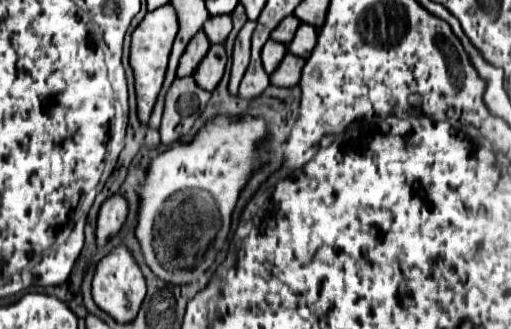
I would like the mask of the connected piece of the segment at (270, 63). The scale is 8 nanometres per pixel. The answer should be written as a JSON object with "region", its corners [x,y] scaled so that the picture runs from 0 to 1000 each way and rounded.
{"region":[[[523,122],[523,134],[519,134],[515,152],[511,152],[511,176],[515,176],[515,207],[519,207],[519,219],[530,225],[530,219],[546,201],[546,188],[550,188],[550,176],[554,176],[558,164],[562,164],[558,134],[538,128],[538,122]]]}

